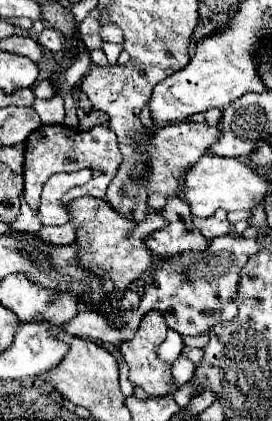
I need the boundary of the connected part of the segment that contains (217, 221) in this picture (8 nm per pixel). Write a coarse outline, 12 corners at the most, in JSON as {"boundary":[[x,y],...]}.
{"boundary":[[224,210],[208,218],[194,218],[196,228],[206,238],[230,234]]}

